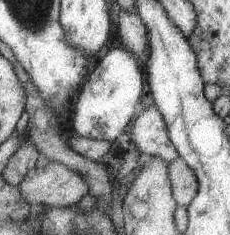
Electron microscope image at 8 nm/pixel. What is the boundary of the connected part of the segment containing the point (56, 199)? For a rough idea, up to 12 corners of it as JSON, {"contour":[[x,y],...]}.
{"contour":[[42,159],[19,185],[32,205],[70,207],[89,182]]}

